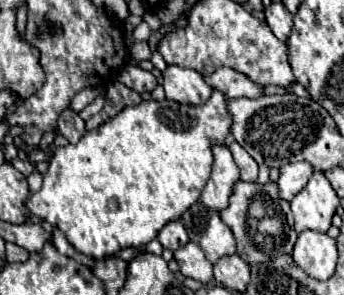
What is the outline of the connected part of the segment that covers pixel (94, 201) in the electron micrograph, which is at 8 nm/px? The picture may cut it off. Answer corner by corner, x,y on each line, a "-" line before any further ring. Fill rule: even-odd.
213,90
211,98
201,106
173,100
163,100
161,104
157,100
143,100
137,106
127,106
97,130
87,132
77,144
55,150
49,172
43,176
43,186
29,196
27,210
57,226
75,250
91,258
105,258
129,246
145,246
167,222
181,218
199,200
213,164
211,146
225,142
231,124
227,98
219,90

